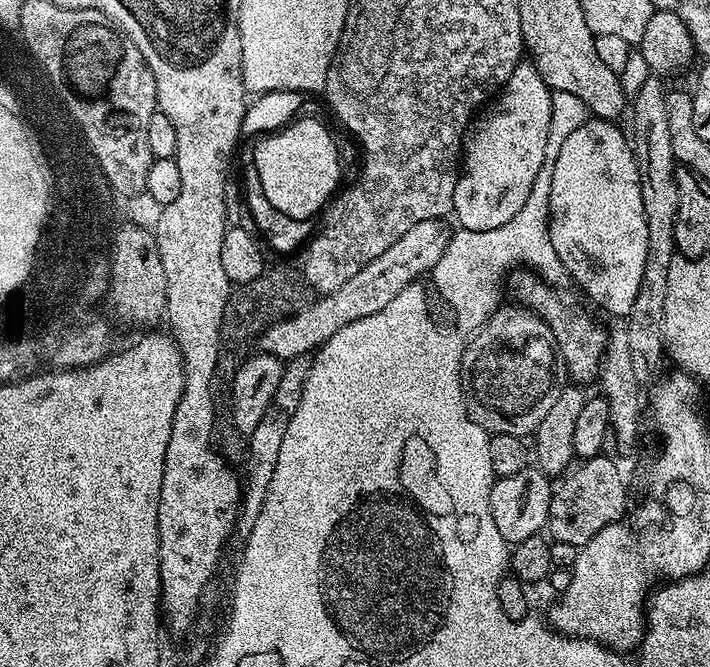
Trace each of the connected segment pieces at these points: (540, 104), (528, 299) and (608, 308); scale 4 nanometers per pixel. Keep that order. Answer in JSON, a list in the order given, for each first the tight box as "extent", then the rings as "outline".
[{"extent":[452,62,552,230],"outline":[[[521,62],[514,74],[510,74],[495,99],[473,119],[462,144],[462,171],[454,186],[452,212],[460,228],[494,230],[510,222],[510,218],[514,218],[514,214],[518,214],[518,210],[526,206],[526,198],[530,198],[534,178],[538,178],[538,170],[542,170],[542,158],[546,158],[552,93],[552,89],[542,78],[542,74],[538,74],[536,67],[531,62]]]},{"extent":[506,270,609,386],"outline":[[[516,270],[507,277],[506,288],[512,291],[512,296],[517,305],[521,308],[528,308],[532,312],[536,312],[542,319],[544,325],[556,335],[556,346],[560,349],[563,367],[566,369],[567,375],[573,376],[575,383],[580,386],[588,386],[588,383],[595,381],[600,375],[600,366],[604,359],[604,350],[608,346],[609,333],[604,332],[604,328],[583,308],[580,304],[575,304],[570,297],[564,293],[559,287],[548,284],[532,270]]]},{"extent":[548,118,647,318],"outline":[[[590,118],[558,150],[550,182],[548,229],[554,251],[562,258],[571,283],[577,284],[598,307],[612,316],[627,318],[638,295],[647,252],[646,215],[643,214],[639,166],[629,137],[611,120]]]}]

